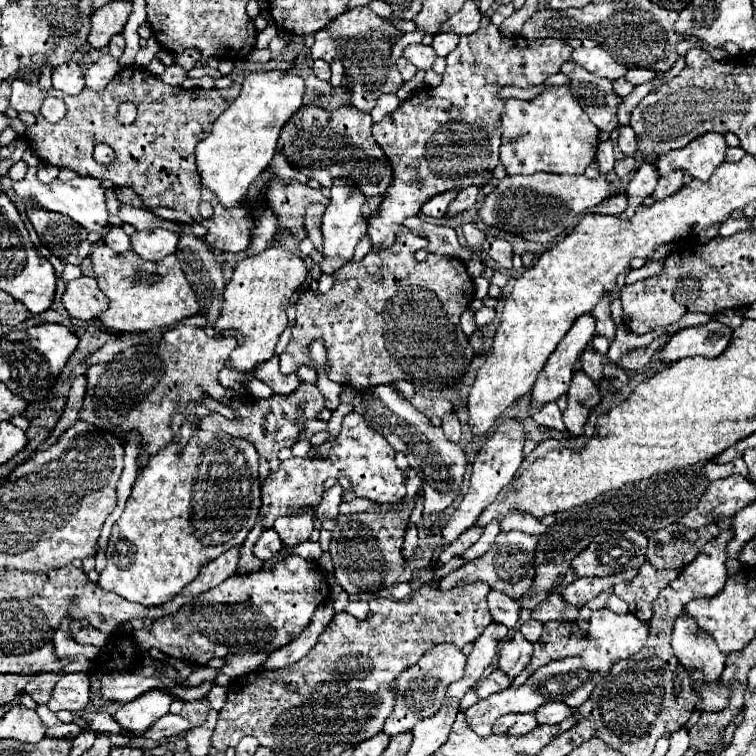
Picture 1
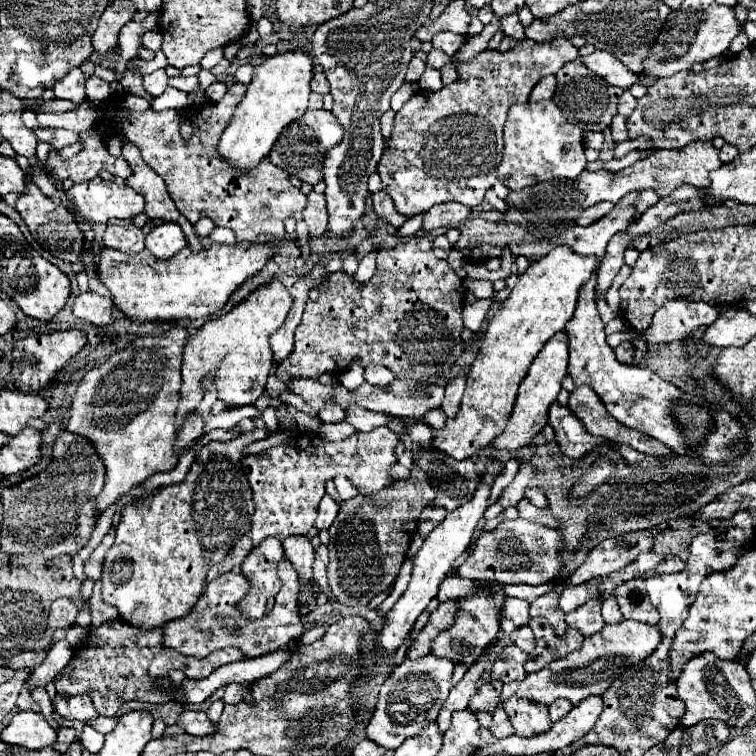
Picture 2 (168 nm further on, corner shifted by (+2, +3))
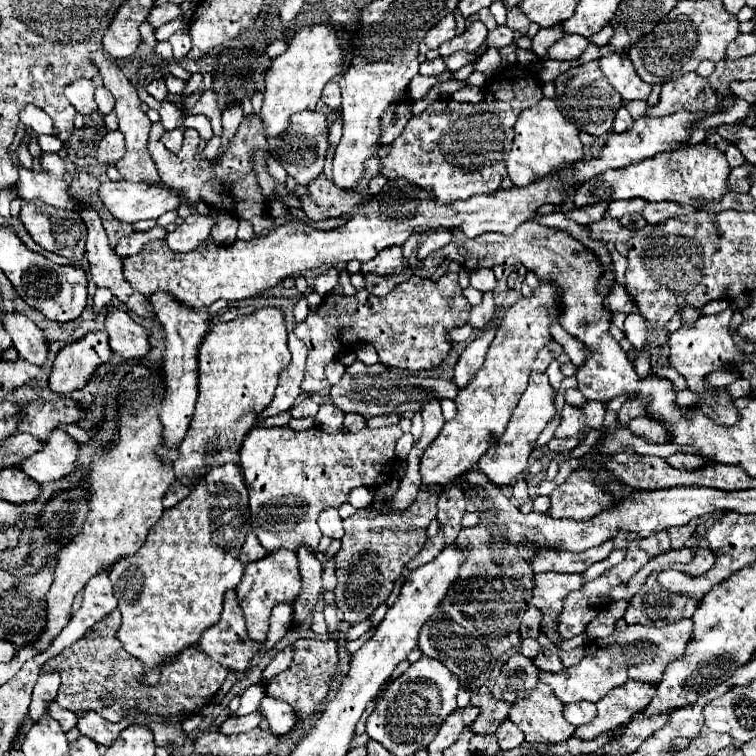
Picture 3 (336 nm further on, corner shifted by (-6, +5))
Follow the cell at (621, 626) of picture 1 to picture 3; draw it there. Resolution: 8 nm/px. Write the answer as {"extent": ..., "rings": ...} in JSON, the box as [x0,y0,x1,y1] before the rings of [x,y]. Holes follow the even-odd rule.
{"extent":[539,620,693,704],"rings":[[[679,620],[663,628],[627,626],[623,632],[613,632],[613,636],[607,638],[607,644],[597,642],[597,644],[585,646],[585,658],[577,666],[557,674],[541,672],[539,680],[549,684],[555,696],[563,704],[581,702],[581,700],[599,702],[609,690],[623,686],[627,680],[641,680],[649,684],[661,682],[661,674],[665,666],[669,666],[669,662],[675,662],[677,658],[685,654],[685,646],[691,636],[693,636],[691,620]]]}

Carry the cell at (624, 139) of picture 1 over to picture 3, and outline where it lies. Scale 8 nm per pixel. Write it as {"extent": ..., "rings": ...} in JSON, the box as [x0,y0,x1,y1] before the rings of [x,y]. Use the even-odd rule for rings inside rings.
{"extent":[613,106,633,132],"rings":[[[621,106],[621,108],[617,110],[617,114],[615,114],[613,132],[625,132],[625,130],[629,130],[631,126],[633,126],[633,118],[631,118],[631,114],[627,112],[625,106]]]}

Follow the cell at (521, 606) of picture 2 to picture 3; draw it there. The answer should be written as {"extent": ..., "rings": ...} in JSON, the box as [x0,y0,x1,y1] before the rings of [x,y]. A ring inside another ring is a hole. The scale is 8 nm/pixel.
{"extent":[521,606,541,638],"rings":[[[529,606],[527,612],[525,612],[525,628],[521,630],[521,636],[527,638],[529,636],[529,630],[533,630],[533,634],[539,634],[539,624],[541,624],[541,612],[535,608],[535,606]]]}

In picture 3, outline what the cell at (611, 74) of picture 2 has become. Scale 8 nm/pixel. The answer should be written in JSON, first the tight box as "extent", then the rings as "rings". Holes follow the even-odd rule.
{"extent":[599,54,651,102],"rings":[[[611,54],[607,58],[599,60],[603,74],[607,76],[609,84],[621,94],[623,102],[629,100],[647,100],[651,94],[651,86],[645,84],[637,72],[633,70],[631,62],[627,56],[621,54]]]}

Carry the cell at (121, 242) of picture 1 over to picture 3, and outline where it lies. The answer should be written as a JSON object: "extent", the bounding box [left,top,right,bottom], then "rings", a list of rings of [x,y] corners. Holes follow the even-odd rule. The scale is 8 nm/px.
{"extent":[115,226,167,258],"rings":[[[155,226],[147,232],[135,232],[131,236],[125,236],[119,240],[119,244],[115,246],[115,254],[121,256],[121,258],[127,258],[127,256],[133,256],[133,254],[139,254],[141,248],[149,242],[149,240],[155,240],[155,238],[165,238],[167,230],[163,226]]]}

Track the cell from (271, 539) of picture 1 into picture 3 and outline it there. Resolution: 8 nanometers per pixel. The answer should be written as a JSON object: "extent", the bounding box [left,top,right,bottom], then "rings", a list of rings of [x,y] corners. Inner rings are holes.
{"extent":[237,550,301,644],"rings":[[[275,550],[257,562],[245,566],[241,584],[237,586],[237,602],[247,620],[247,634],[251,640],[263,644],[269,630],[269,616],[275,604],[293,602],[301,590],[301,578],[297,572],[297,556],[291,550]]]}

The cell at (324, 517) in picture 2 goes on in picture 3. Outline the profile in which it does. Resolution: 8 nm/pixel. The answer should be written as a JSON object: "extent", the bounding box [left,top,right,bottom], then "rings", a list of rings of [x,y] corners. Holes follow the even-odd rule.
{"extent":[317,508,343,540],"rings":[[[327,508],[319,514],[317,518],[317,524],[323,532],[323,536],[329,536],[331,540],[341,540],[343,538],[343,526],[341,526],[341,516],[335,508]]]}

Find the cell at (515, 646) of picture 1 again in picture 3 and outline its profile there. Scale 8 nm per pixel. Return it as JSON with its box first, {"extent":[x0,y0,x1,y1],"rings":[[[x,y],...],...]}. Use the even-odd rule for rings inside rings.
{"extent":[491,654,539,704],"rings":[[[513,654],[503,664],[491,694],[497,700],[505,700],[513,704],[521,698],[527,698],[529,690],[533,690],[533,686],[537,686],[539,682],[537,676],[539,676],[539,670],[537,666],[533,666],[533,660],[525,658],[523,654]]]}

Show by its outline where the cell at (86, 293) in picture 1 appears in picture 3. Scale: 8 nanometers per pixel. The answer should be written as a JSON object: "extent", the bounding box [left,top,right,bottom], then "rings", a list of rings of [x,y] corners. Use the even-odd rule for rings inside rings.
{"extent":[105,308,149,360],"rings":[[[113,308],[107,312],[105,330],[109,334],[111,350],[127,360],[141,360],[149,354],[149,334],[127,312]]]}

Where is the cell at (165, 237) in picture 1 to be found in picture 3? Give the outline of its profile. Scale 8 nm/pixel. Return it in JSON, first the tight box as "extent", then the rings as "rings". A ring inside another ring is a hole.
{"extent":[165,214,217,252],"rings":[[[191,214],[185,218],[183,224],[179,224],[175,230],[171,230],[165,240],[173,252],[189,252],[189,250],[195,250],[197,246],[201,246],[209,238],[215,224],[217,224],[217,220],[211,214],[207,214],[207,216]]]}

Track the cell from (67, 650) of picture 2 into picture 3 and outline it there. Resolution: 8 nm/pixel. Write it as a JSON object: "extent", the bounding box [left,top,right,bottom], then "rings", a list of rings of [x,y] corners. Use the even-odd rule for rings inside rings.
{"extent":[29,672,59,722],"rings":[[[55,672],[39,676],[35,690],[33,690],[31,706],[29,706],[29,716],[33,722],[37,722],[41,716],[45,716],[49,712],[49,704],[55,700],[57,688],[59,688],[59,678]]]}

